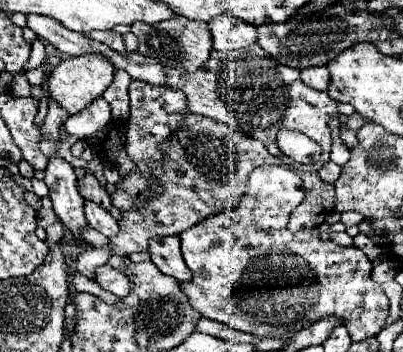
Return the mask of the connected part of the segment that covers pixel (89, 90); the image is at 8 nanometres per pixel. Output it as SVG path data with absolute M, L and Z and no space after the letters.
M85 54L77 58L63 60L53 68L53 72L47 76L47 86L49 86L49 96L53 102L57 102L61 108L65 108L69 114L81 112L89 102L99 98L103 90L111 84L113 80L113 64L109 58L103 54Z

